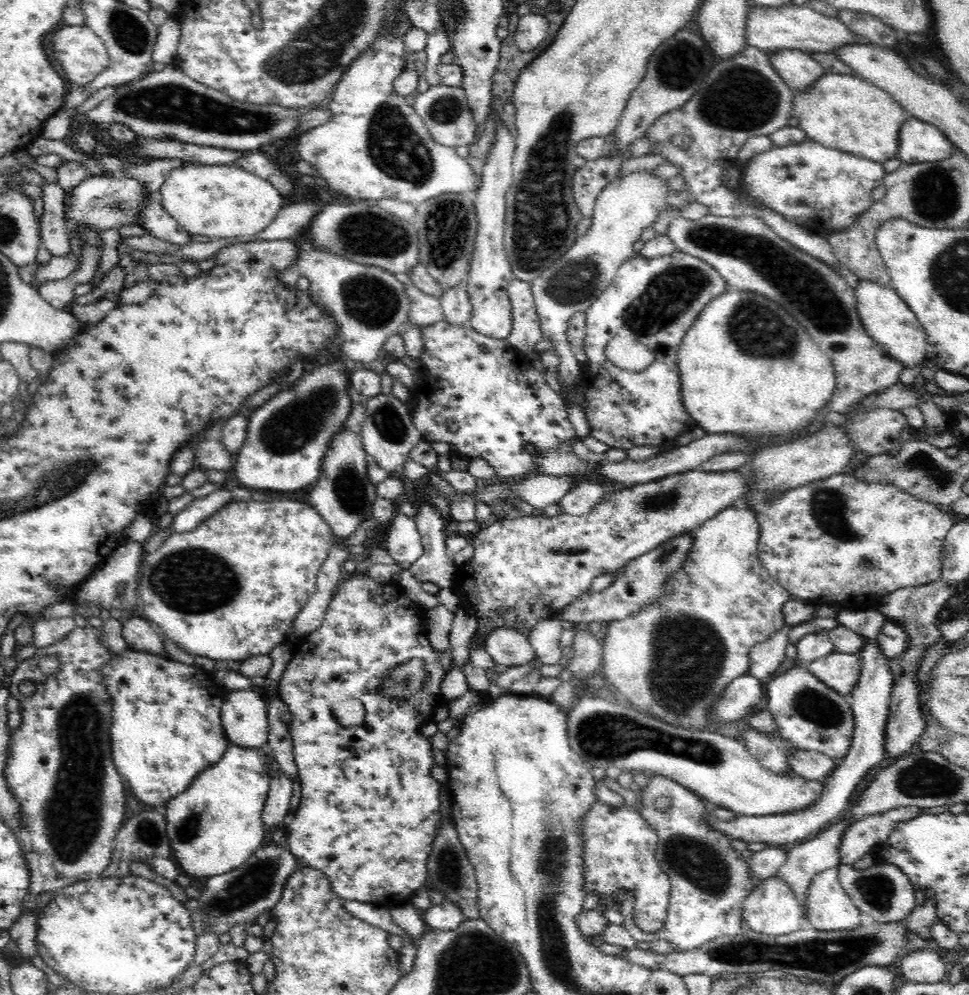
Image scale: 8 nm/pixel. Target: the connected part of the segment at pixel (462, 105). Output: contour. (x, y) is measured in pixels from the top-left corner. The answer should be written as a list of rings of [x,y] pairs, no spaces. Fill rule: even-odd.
[[[444,84],[430,86],[426,92],[420,93],[415,98],[413,108],[424,121],[430,136],[438,144],[456,148],[471,145],[478,137],[478,124],[474,120],[464,89],[461,87],[446,86]]]

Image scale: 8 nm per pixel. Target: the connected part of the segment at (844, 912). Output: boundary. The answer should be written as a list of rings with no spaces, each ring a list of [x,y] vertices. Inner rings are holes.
[[[838,867],[823,870],[812,879],[808,888],[806,907],[806,917],[817,930],[854,930],[861,925],[860,910],[846,894],[838,878]]]

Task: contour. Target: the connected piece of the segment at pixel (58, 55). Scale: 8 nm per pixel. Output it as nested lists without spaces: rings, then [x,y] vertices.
[[[84,24],[78,26],[62,25],[60,30],[52,34],[52,54],[60,63],[64,71],[64,78],[68,84],[74,84],[75,88],[89,85],[101,73],[108,69],[110,55],[104,41],[92,29]]]

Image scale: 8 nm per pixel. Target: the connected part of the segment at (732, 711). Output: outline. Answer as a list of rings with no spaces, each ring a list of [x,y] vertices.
[[[744,675],[733,678],[723,690],[722,698],[711,707],[711,716],[716,723],[737,720],[741,724],[750,715],[750,710],[765,696],[764,685],[759,678]]]

